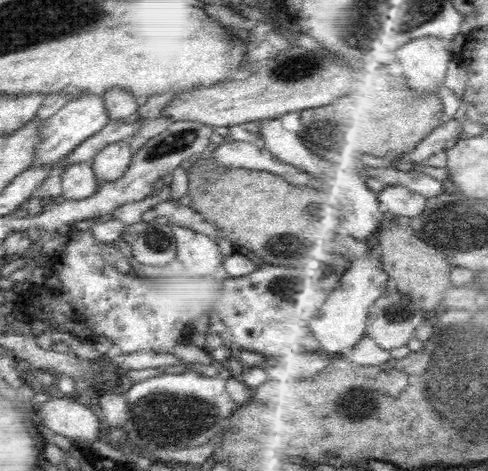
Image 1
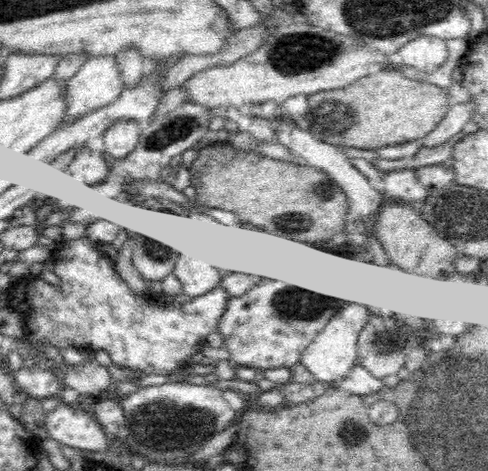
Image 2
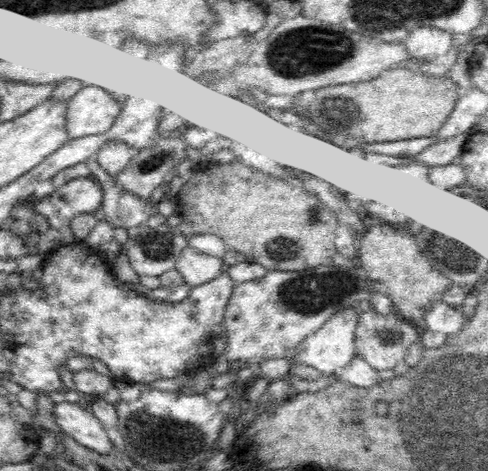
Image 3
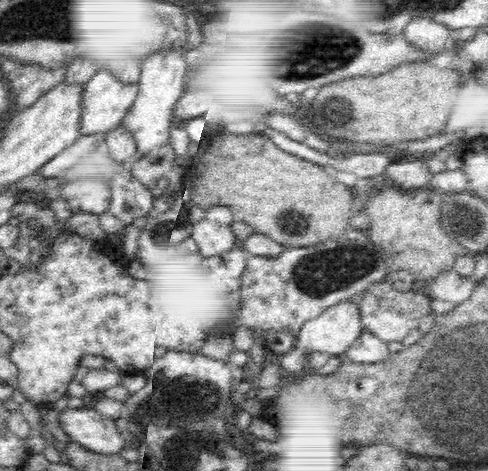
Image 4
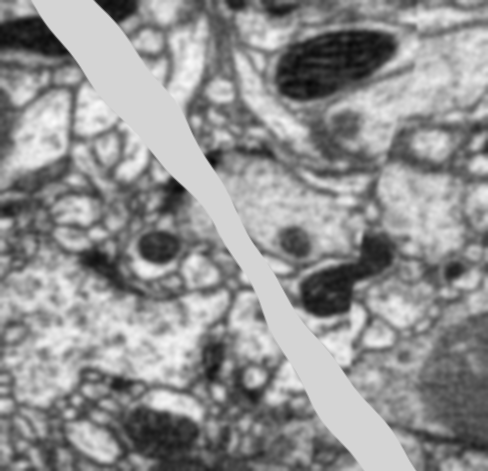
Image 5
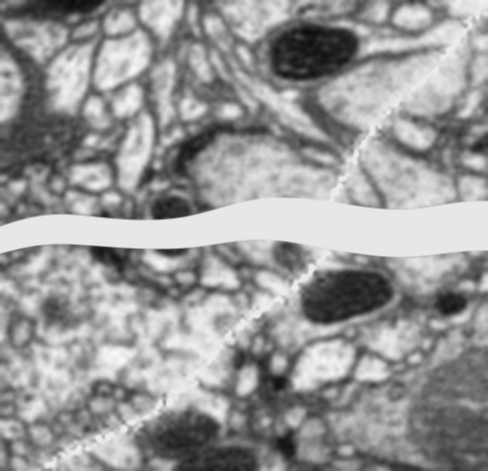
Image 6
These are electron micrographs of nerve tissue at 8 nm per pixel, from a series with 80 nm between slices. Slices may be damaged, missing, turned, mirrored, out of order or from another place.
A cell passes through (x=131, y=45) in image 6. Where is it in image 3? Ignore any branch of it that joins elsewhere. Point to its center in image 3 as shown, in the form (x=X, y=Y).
(x=92, y=111)

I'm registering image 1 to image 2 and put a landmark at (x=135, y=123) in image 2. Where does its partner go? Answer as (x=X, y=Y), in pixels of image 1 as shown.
(x=130, y=142)

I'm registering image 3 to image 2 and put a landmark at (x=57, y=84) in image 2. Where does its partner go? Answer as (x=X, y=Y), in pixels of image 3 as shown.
(x=45, y=117)

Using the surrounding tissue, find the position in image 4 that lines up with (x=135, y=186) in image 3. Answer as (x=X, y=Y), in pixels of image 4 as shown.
(x=141, y=180)

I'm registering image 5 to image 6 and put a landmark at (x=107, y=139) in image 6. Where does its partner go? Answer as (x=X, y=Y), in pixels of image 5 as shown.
(x=95, y=176)

